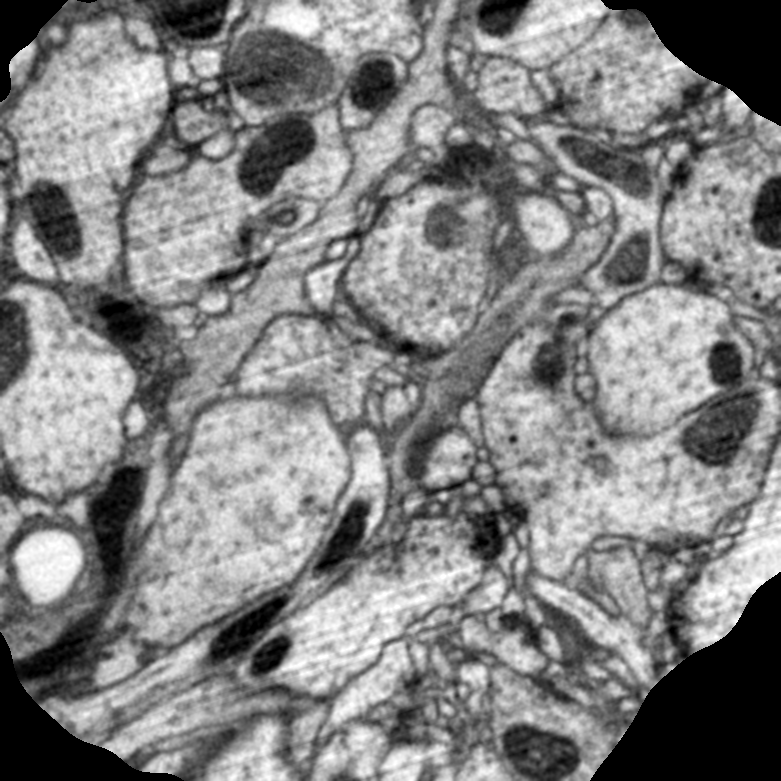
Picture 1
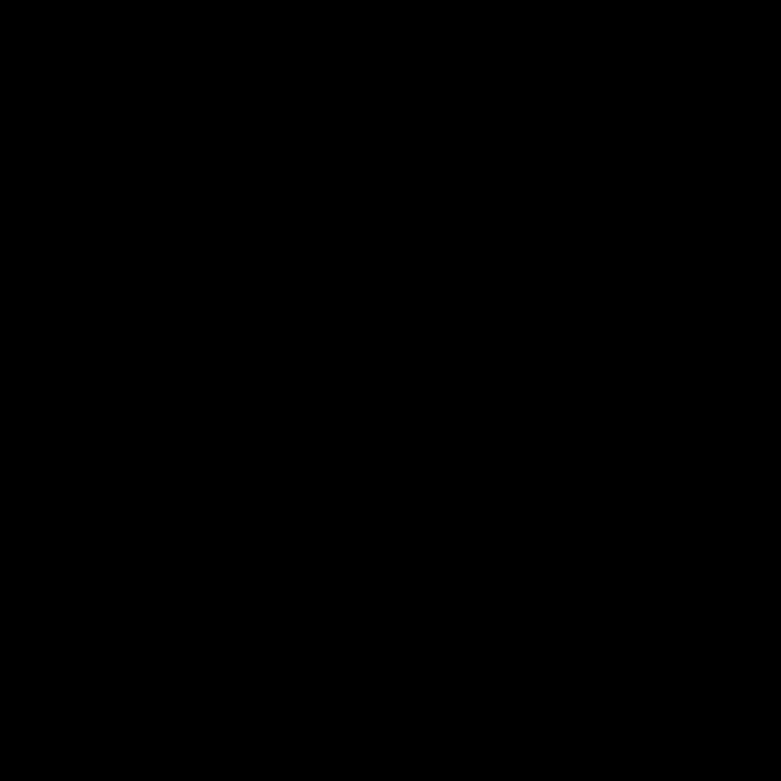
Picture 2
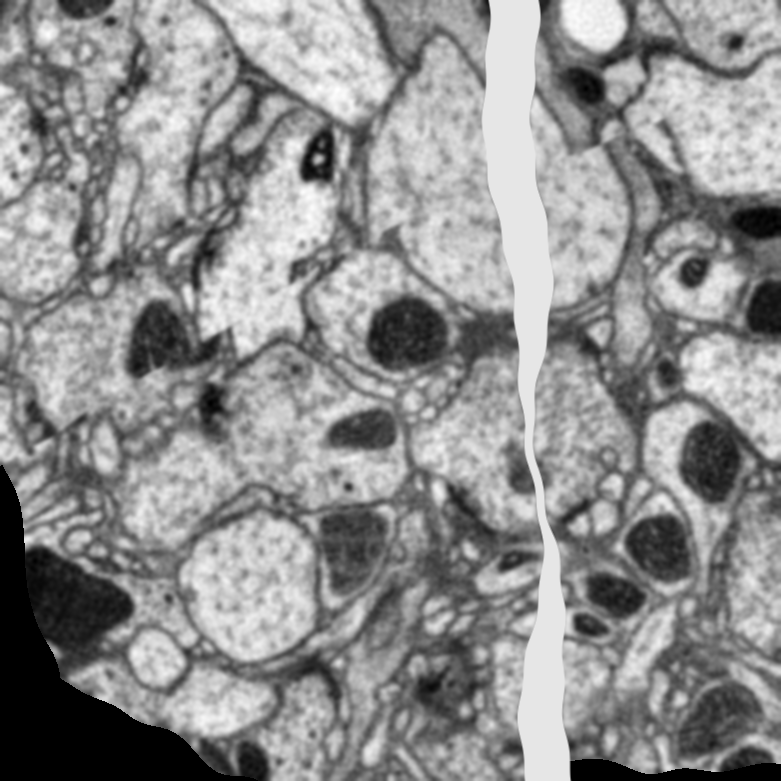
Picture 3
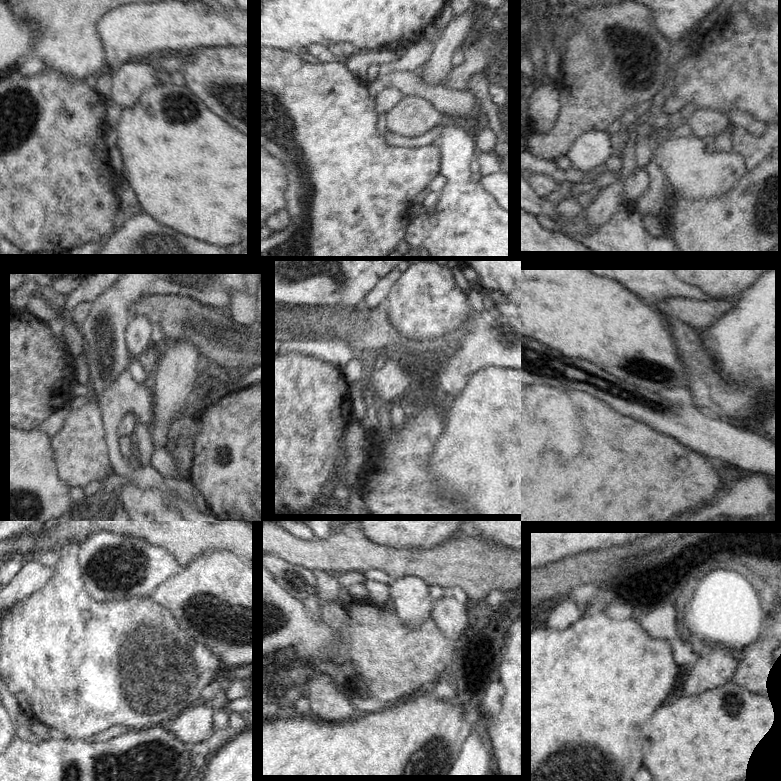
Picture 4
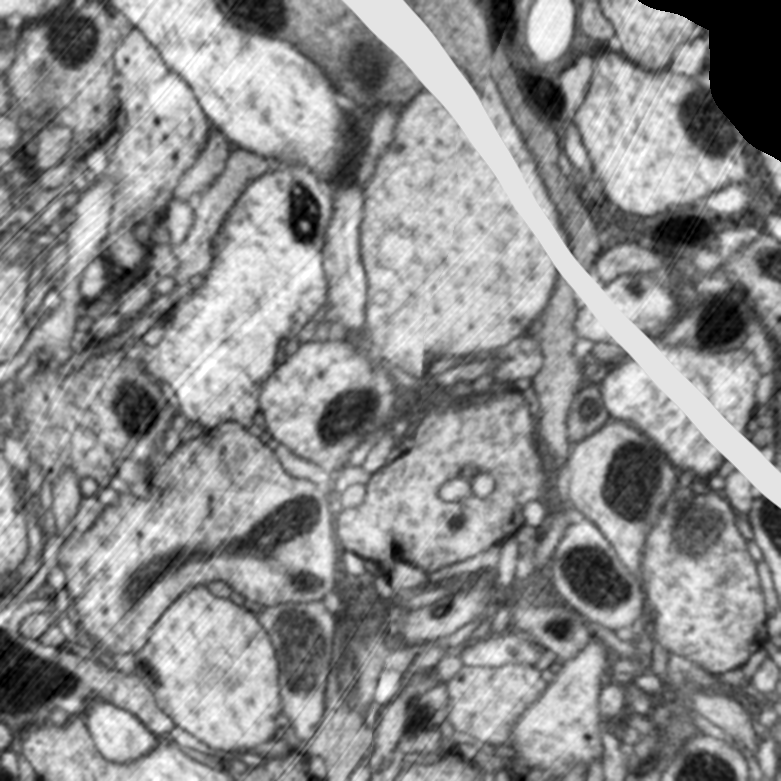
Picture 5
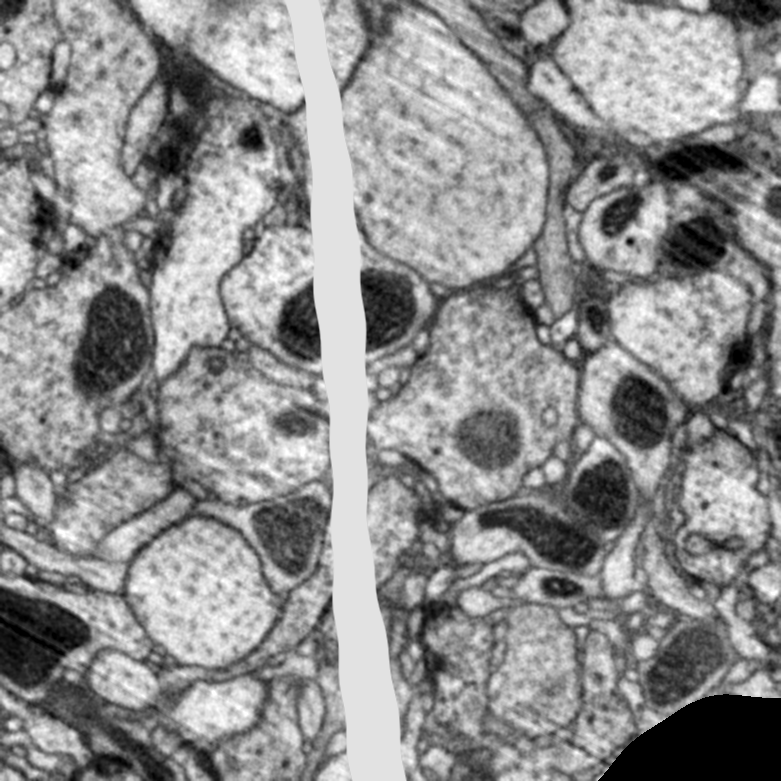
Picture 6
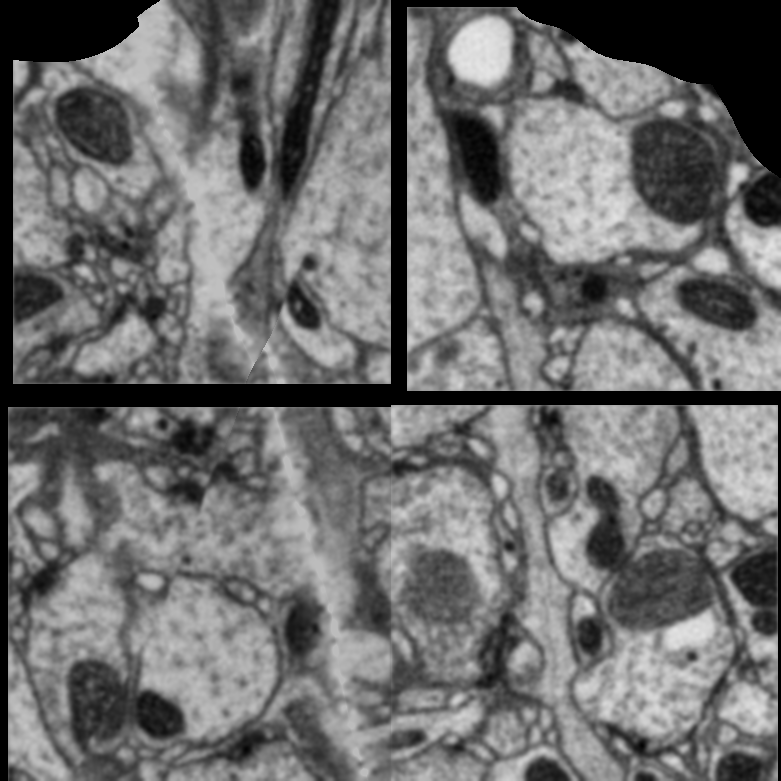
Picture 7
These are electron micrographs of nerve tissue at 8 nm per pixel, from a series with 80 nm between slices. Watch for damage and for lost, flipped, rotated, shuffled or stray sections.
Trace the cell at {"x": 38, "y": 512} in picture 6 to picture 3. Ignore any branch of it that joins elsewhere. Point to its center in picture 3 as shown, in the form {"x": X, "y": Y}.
{"x": 108, "y": 458}

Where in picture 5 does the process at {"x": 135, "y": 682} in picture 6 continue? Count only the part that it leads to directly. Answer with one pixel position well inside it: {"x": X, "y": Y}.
{"x": 120, "y": 736}

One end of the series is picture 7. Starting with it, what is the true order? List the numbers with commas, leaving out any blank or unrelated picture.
7, 1, 4, 5, 3, 6

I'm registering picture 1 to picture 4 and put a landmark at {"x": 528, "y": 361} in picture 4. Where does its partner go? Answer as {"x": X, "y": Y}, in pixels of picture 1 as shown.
{"x": 338, "y": 538}

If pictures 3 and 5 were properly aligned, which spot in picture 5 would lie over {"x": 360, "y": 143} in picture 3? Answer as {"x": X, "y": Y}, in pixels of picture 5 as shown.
{"x": 353, "y": 211}

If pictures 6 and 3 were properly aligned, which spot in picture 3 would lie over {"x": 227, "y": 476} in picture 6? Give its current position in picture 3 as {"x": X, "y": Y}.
{"x": 304, "y": 478}

